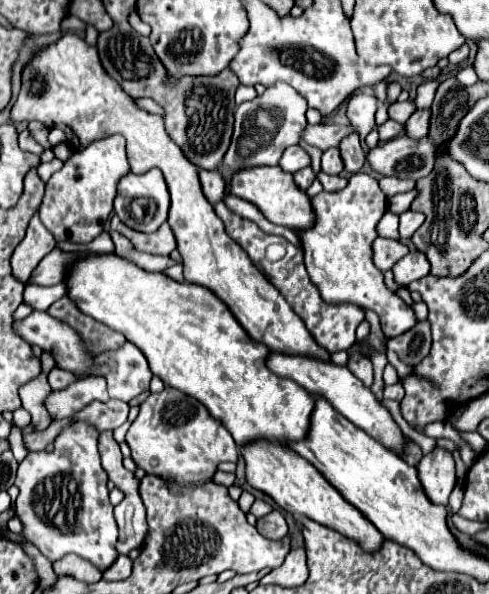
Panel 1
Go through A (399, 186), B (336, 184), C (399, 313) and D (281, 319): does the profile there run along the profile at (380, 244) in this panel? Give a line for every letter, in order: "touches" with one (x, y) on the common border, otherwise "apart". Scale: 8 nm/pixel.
A: apart
B: apart
C: touches (372, 256)
D: apart

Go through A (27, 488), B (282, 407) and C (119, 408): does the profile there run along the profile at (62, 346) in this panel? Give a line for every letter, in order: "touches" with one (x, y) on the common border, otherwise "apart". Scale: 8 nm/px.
A: apart
B: touches (143, 355)
C: touches (118, 399)

